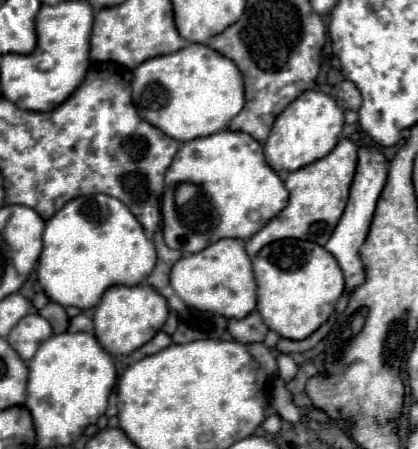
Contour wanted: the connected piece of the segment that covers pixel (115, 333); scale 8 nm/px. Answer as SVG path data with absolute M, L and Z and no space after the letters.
M116 285L110 287L94 313L94 335L106 353L110 355L130 355L132 351L140 349L148 343L164 325L168 317L168 303L166 299L152 287L124 287Z

